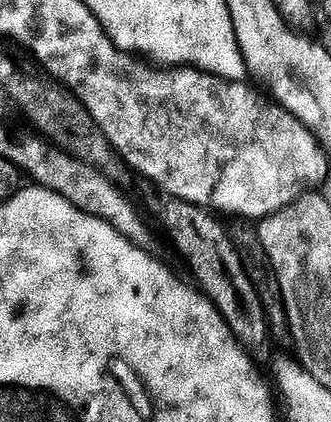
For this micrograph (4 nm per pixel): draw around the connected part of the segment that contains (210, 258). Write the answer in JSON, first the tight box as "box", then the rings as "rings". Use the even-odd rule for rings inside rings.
{"box":[149,196,267,346],"rings":[[[153,196],[149,210],[159,218],[176,250],[185,258],[202,293],[218,308],[220,315],[231,328],[239,343],[252,346],[261,343],[267,336],[267,314],[263,300],[243,264],[240,254],[233,249],[224,230],[213,225],[214,213],[203,205],[185,199]]]}

